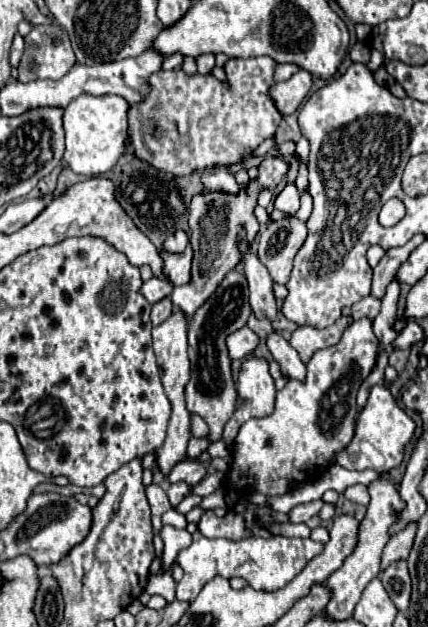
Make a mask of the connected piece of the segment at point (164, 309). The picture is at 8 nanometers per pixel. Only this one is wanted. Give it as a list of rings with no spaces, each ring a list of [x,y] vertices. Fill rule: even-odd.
[[[166,296],[166,298],[162,298],[160,302],[156,302],[156,304],[152,306],[152,314],[150,314],[152,324],[158,326],[158,324],[164,322],[170,314],[172,314],[172,300]]]

